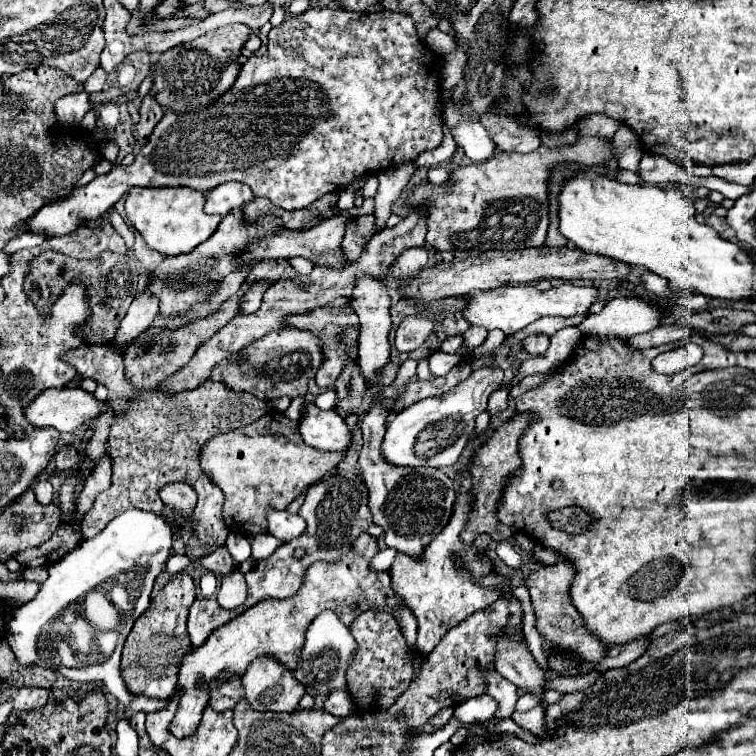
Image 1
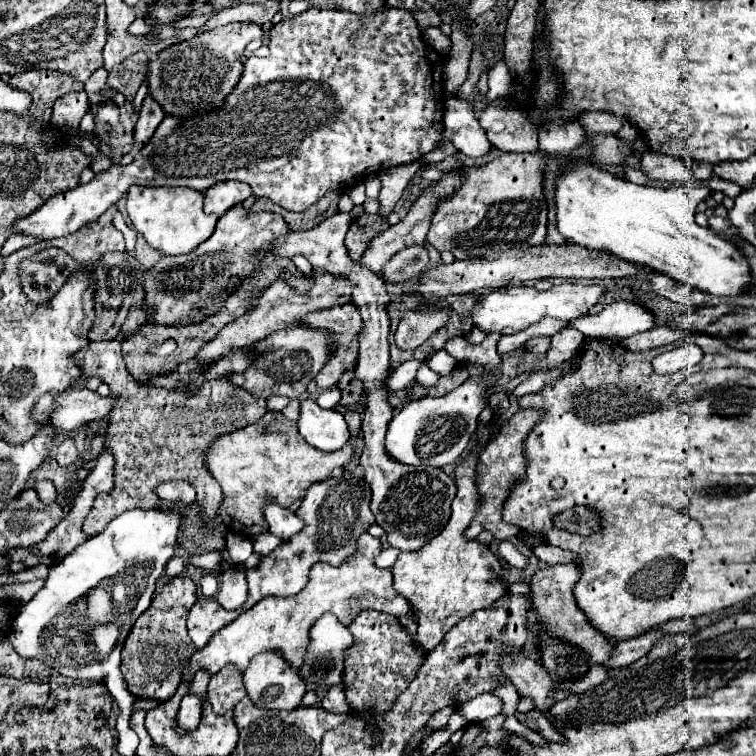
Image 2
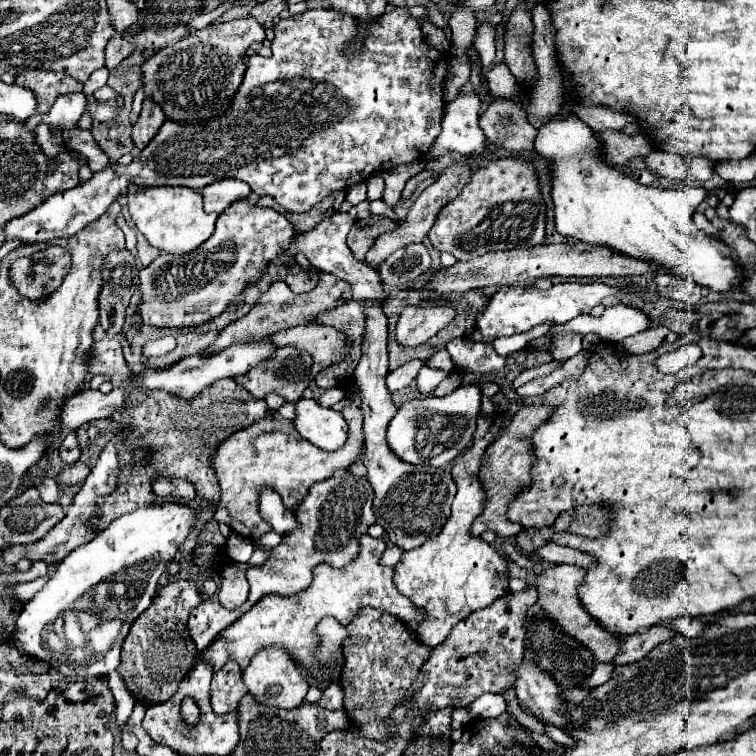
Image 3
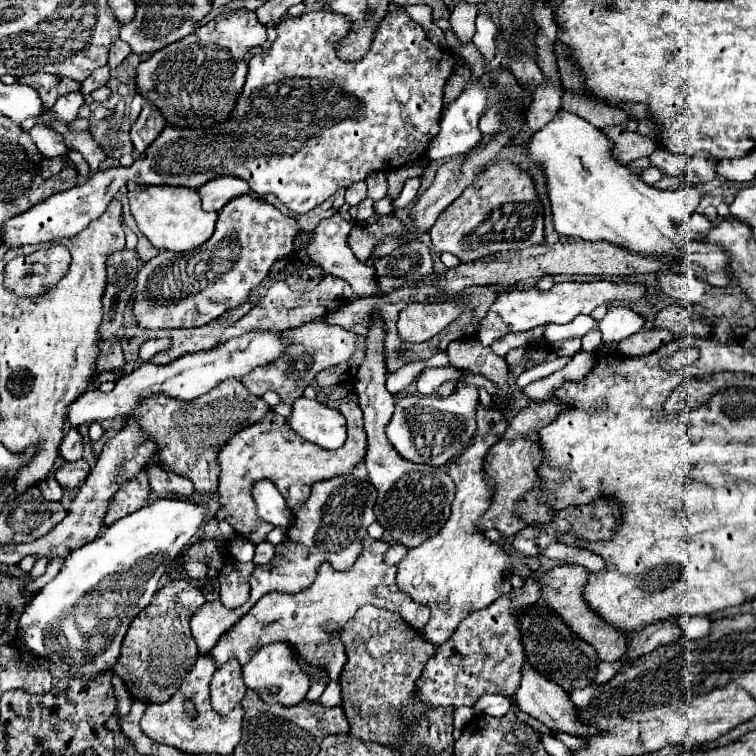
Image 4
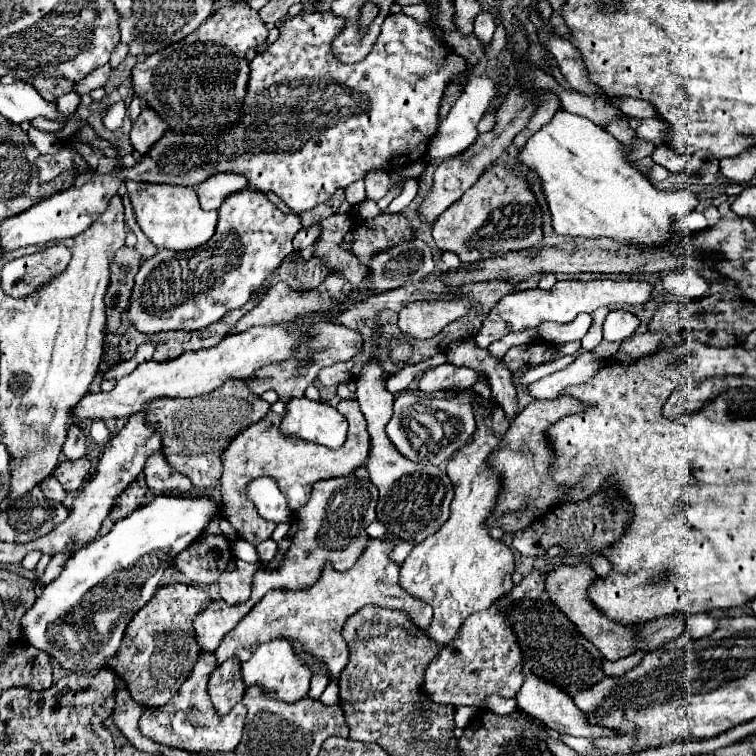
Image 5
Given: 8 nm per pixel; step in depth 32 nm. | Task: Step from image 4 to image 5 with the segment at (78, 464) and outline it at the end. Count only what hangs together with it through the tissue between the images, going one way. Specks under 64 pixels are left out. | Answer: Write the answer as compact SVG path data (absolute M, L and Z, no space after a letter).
M82 456L80 460L64 460L54 470L54 476L60 480L60 484L66 488L66 492L78 492L90 478L90 470L92 470L90 458Z

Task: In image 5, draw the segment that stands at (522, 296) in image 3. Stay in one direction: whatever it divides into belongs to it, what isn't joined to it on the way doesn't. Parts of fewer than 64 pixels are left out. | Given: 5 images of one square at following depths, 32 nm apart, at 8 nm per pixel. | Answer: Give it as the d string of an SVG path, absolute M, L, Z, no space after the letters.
M562 280L556 282L554 288L550 290L522 290L518 294L508 294L506 298L492 308L488 318L484 320L476 346L478 348L488 348L492 342L500 340L508 332L516 330L526 330L526 328L536 328L540 322L558 322L566 324L574 320L582 312L594 312L600 306L640 306L646 304L652 298L654 286L650 282L640 282L640 280Z

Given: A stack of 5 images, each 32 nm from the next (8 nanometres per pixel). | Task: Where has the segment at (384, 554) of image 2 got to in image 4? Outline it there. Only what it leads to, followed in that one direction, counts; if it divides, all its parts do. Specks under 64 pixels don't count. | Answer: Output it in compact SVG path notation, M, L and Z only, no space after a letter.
M396 542L396 544L392 544L392 548L386 552L386 560L388 560L388 564L398 564L400 560L404 560L406 554L408 554L408 548L406 548L404 544Z

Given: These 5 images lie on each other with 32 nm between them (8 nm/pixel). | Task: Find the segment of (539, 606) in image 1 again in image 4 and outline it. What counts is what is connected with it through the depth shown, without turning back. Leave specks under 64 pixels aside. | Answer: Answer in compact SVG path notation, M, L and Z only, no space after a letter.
M564 564L564 566L556 566L550 572L546 572L540 582L542 582L542 596L544 596L544 604L548 608L552 608L554 612L558 612L560 616L564 616L564 620L568 620L568 626L582 638L588 640L600 660L604 662L616 662L620 660L626 652L628 652L628 638L630 632L624 632L612 624L608 624L604 618L600 618L584 600L584 586L588 584L588 576L590 570L578 564Z

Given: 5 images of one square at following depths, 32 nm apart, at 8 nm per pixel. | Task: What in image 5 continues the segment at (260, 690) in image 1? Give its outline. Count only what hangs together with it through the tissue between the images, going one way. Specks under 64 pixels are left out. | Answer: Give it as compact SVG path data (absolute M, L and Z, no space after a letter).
M278 638L278 640L266 642L266 644L260 644L252 652L250 660L242 662L242 678L244 678L246 686L258 684L264 690L272 692L276 698L280 698L284 702L294 702L308 694L312 670L308 668L308 664L304 664L304 660L298 656L298 652L294 650L294 646L288 640Z

